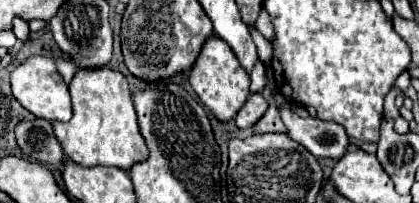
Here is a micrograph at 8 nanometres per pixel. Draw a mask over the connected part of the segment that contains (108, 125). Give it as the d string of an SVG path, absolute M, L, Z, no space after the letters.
M108 65L84 69L78 67L76 75L70 81L70 95L74 115L68 123L54 123L54 133L68 157L72 161L94 167L94 165L112 165L120 169L132 167L132 163L144 161L148 157L146 143L138 131L136 111L130 99L130 87L126 77L110 69Z

